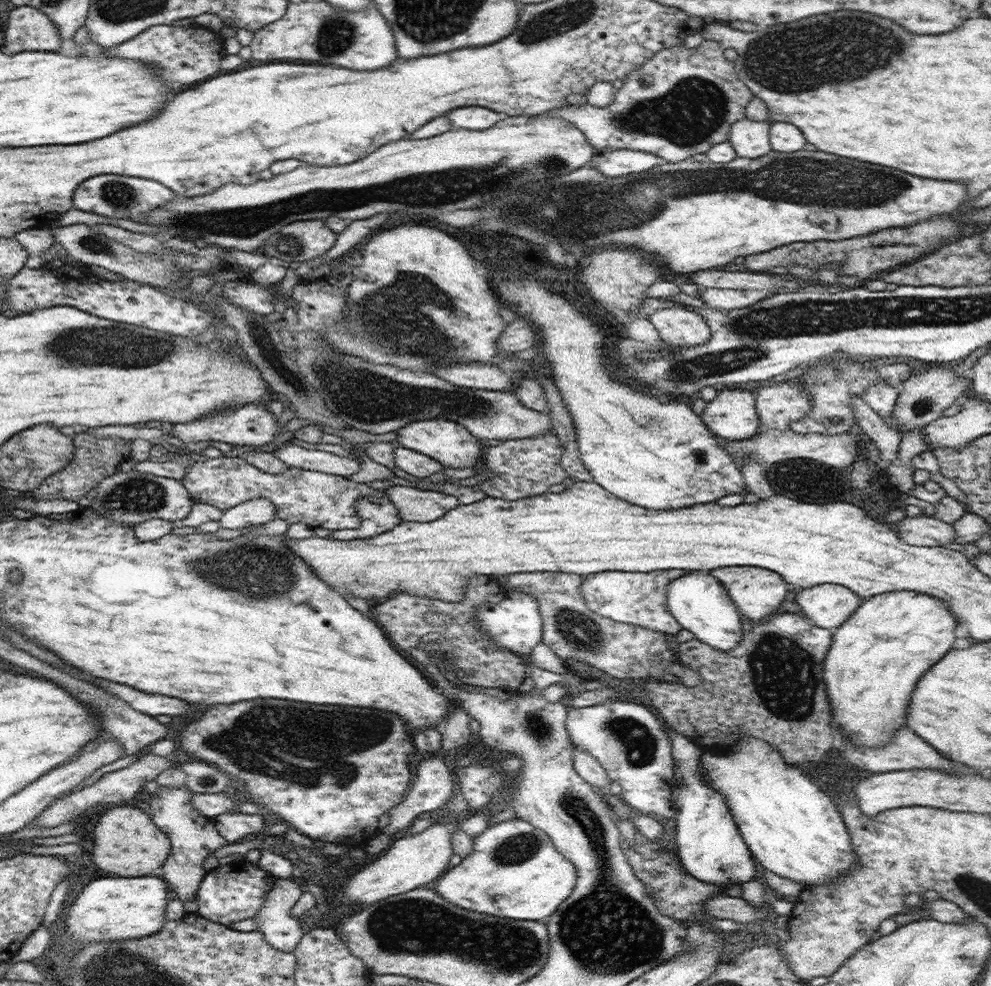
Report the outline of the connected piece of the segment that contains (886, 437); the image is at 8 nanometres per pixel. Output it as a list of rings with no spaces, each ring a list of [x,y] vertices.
[[[861,395],[850,398],[852,412],[855,416],[855,428],[861,429],[871,438],[871,442],[880,451],[881,464],[894,463],[898,456],[902,434],[890,425],[863,399]]]

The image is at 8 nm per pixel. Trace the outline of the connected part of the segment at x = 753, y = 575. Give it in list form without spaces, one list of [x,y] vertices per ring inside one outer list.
[[[750,566],[720,567],[708,572],[728,590],[728,596],[734,601],[743,618],[762,620],[776,612],[776,608],[784,602],[788,584],[772,570],[760,570]]]

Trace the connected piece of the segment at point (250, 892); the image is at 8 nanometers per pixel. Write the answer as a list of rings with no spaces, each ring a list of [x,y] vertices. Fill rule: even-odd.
[[[241,859],[208,871],[197,892],[198,911],[210,922],[231,927],[234,922],[253,918],[266,904],[275,877],[257,864]]]

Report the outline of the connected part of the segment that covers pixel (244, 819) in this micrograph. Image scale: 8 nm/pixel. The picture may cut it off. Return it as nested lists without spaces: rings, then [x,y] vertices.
[[[239,810],[224,812],[214,817],[216,824],[213,828],[220,832],[220,836],[229,844],[236,843],[246,834],[261,833],[268,828],[263,812],[255,814],[243,814]]]

